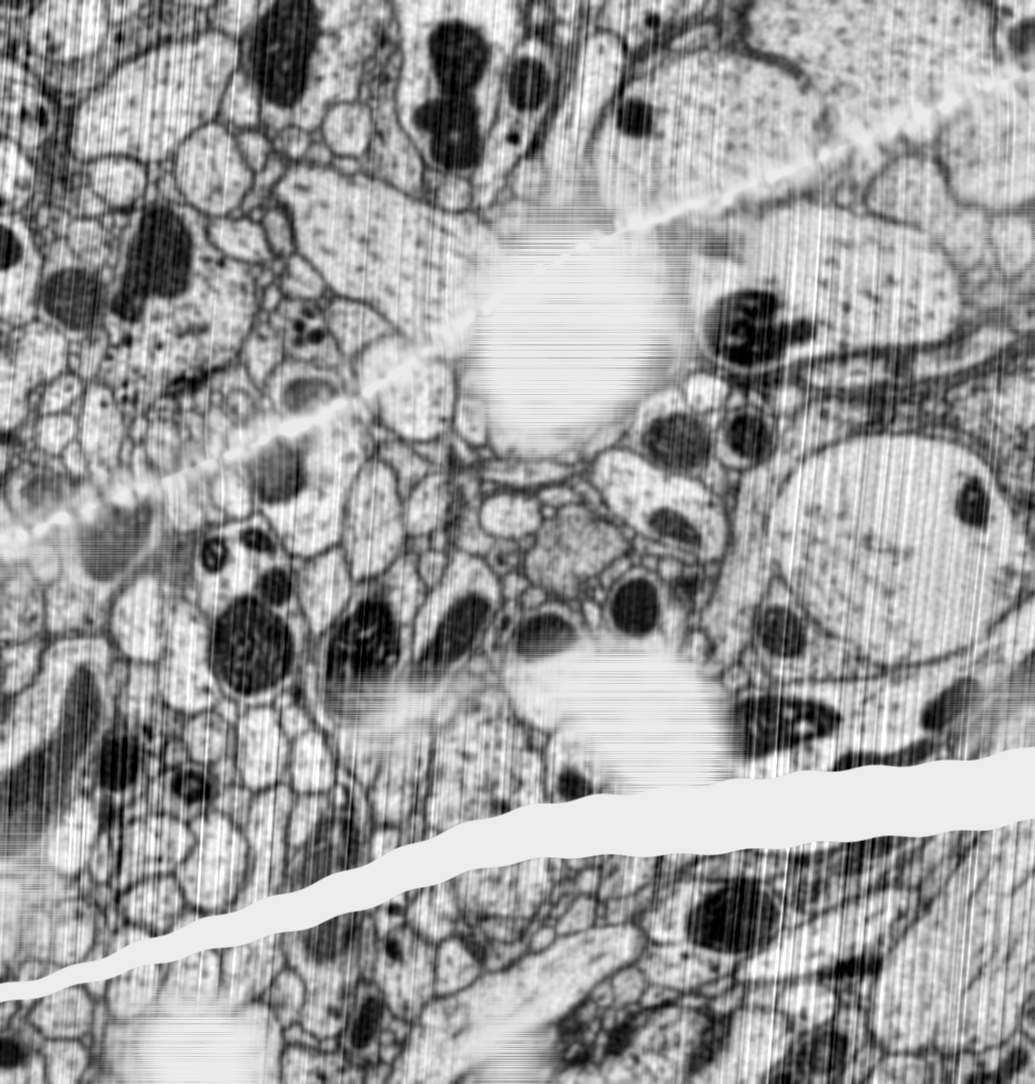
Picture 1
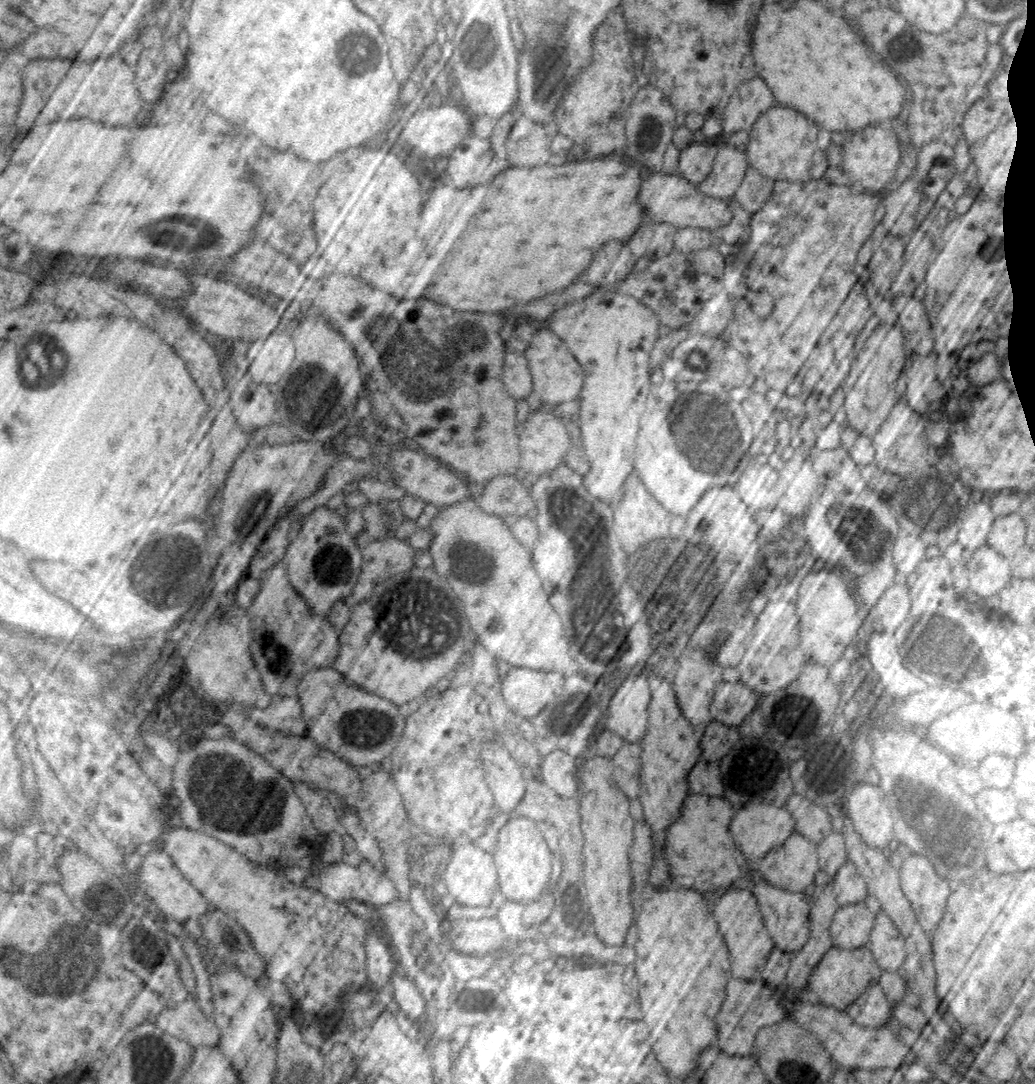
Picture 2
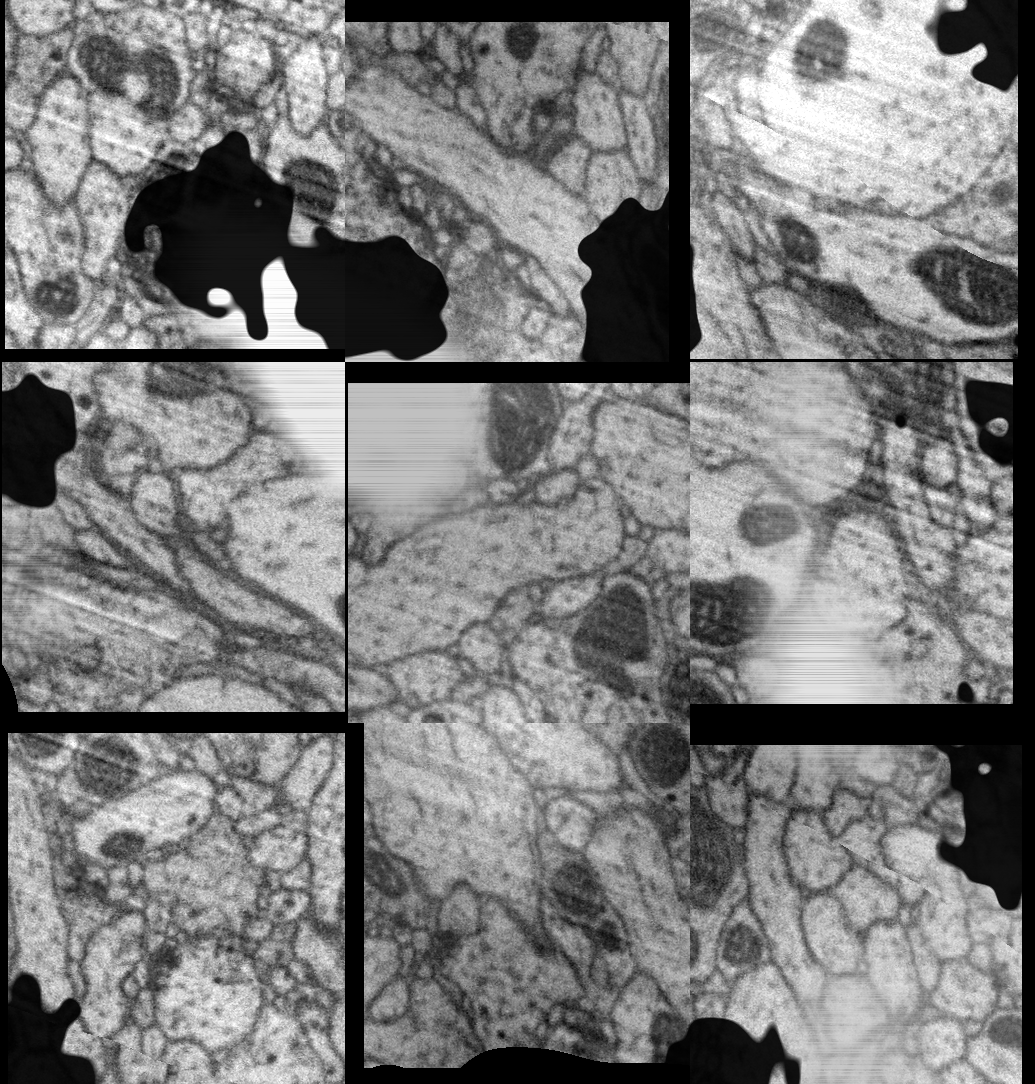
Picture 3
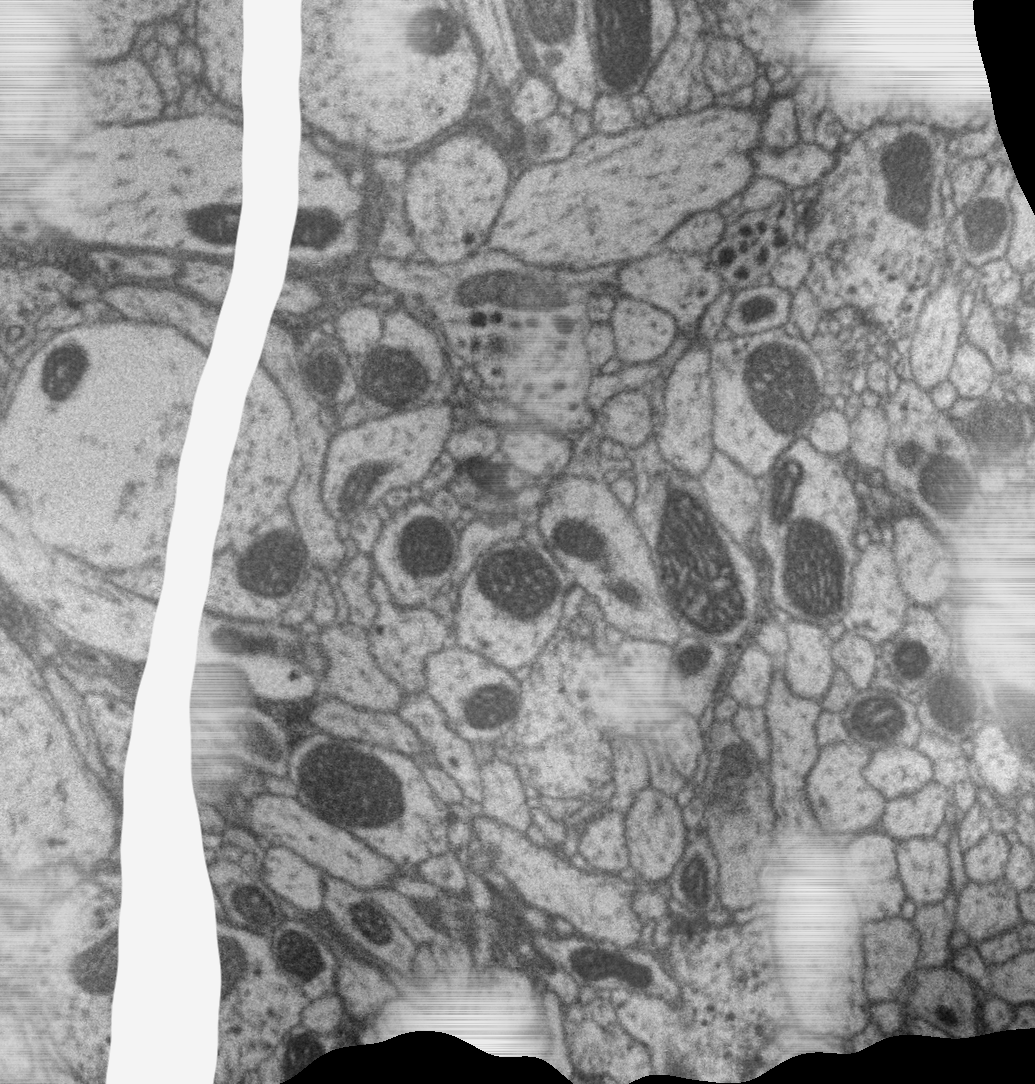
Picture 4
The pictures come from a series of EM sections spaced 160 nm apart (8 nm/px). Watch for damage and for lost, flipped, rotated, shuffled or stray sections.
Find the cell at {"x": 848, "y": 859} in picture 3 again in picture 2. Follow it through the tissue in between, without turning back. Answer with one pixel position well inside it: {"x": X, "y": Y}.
{"x": 701, "y": 854}

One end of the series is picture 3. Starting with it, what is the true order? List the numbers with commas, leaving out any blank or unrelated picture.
3, 1, 4, 2

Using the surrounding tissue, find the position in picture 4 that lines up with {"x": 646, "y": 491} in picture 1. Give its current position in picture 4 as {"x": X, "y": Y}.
{"x": 421, "y": 433}

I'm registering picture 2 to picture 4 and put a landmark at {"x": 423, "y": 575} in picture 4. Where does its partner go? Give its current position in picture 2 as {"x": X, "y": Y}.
{"x": 328, "y": 596}

